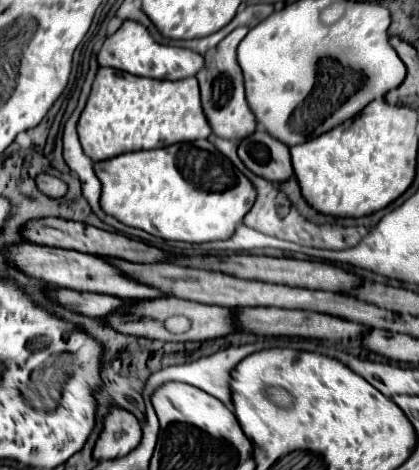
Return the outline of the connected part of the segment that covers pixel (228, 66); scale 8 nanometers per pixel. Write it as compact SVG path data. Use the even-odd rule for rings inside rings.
M237 27L233 33L229 33L215 49L209 49L205 53L205 67L197 73L201 89L201 107L211 125L211 131L217 137L227 137L233 141L241 141L243 137L247 137L247 133L253 133L257 129L255 115L251 113L245 101L243 73L237 63L237 45L247 33L249 27Z

